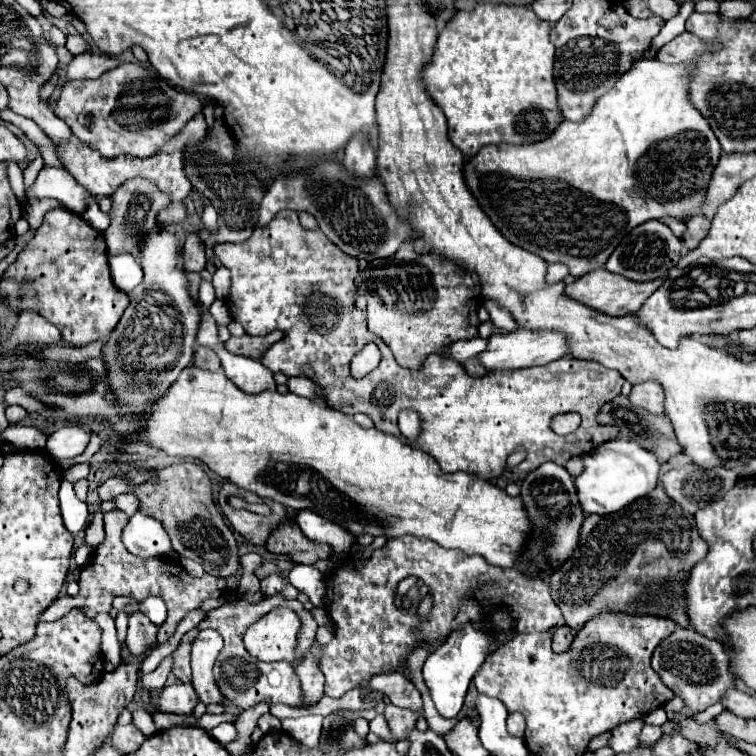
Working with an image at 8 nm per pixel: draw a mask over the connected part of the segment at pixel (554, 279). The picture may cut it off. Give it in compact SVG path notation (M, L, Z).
M551 263L549 267L547 267L547 275L545 275L545 281L551 285L551 283L559 283L559 281L563 281L563 277L567 277L569 275L569 271L567 271L567 267L563 265L563 263Z

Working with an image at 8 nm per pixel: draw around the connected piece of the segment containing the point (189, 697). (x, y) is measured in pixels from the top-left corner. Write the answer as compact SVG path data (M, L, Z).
M175 683L163 687L159 697L151 699L151 705L161 713L177 713L177 715L191 715L199 697L191 683Z

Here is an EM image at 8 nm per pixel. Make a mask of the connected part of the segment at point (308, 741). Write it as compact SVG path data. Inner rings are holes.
M305 715L299 719L283 719L283 729L295 737L301 745L305 747L317 747L321 727L323 727L323 717L321 715Z

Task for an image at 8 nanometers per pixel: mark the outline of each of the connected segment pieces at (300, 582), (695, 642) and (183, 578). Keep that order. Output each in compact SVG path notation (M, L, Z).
M295 565L289 573L289 583L299 589L301 593L305 593L309 597L309 601L313 603L313 607L323 607L323 599L325 599L325 581L323 575L311 565Z
M677 627L653 653L653 669L659 673L661 681L683 699L691 713L705 711L709 705L717 703L727 689L735 687L735 679L729 673L729 653L715 641L699 635L695 629Z
M119 509L105 513L105 541L93 551L89 565L85 565L83 571L81 571L81 577L79 577L79 589L81 591L79 591L79 595L55 599L53 605L43 613L43 617L41 617L43 621L59 619L75 607L85 607L85 609L91 609L91 611L97 611L97 613L109 613L113 597L119 597L119 595L127 595L127 597L133 597L137 601L143 601L149 595L157 595L157 597L163 597L163 601L167 603L167 609L169 609L167 633L161 633L161 637L171 637L175 627L179 625L179 621L189 611L199 609L199 605L205 599L221 597L225 593L225 589L227 589L225 579L217 579L217 577L211 577L211 575L203 575L201 579L195 579L175 559L165 557L165 559L145 561L145 559L133 557L121 541L121 531L123 531L123 525L127 525L127 521L129 521L129 515L125 515Z

